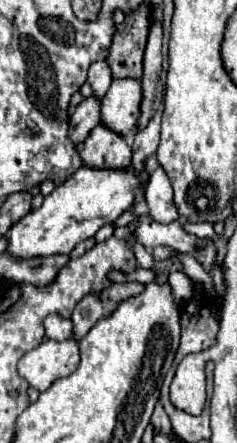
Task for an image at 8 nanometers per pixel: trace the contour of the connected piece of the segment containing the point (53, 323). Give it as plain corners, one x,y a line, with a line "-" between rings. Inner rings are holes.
49,315
49,317
45,317
43,325
45,325
45,335
49,339
65,341
65,339
69,339
73,335
71,319
61,319
59,315

